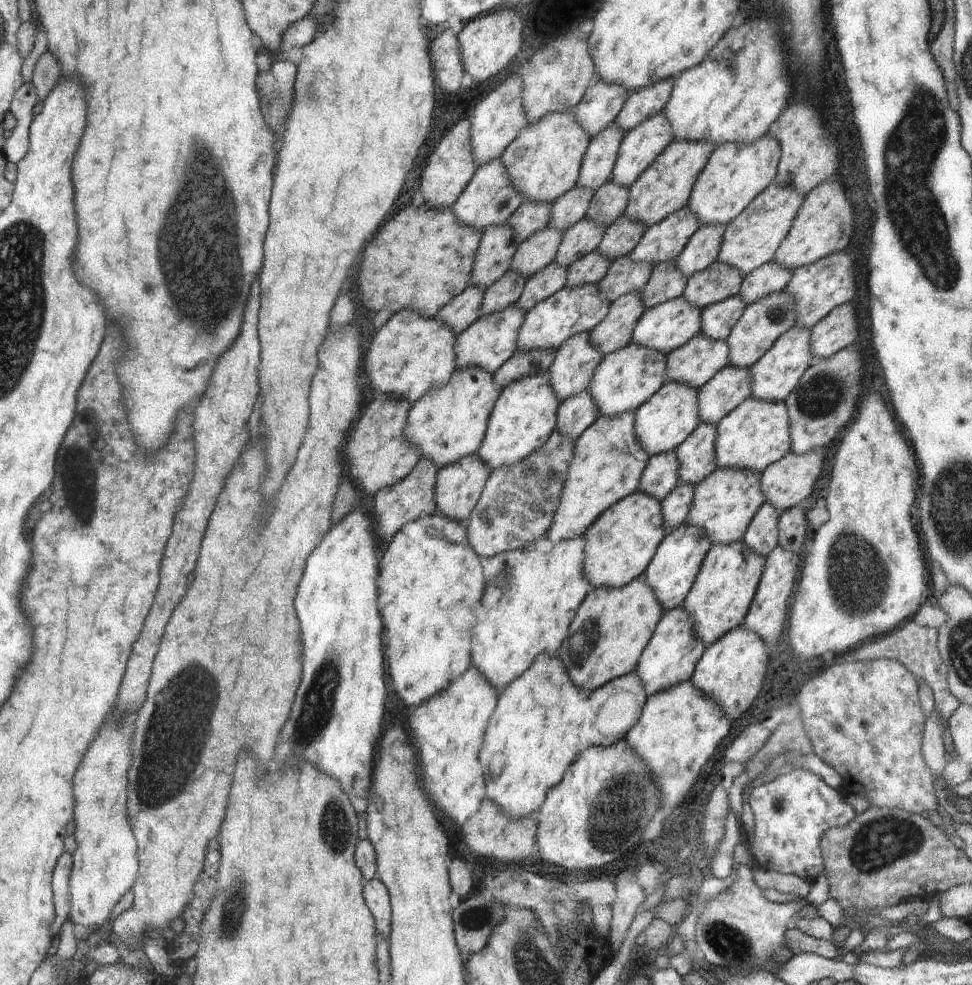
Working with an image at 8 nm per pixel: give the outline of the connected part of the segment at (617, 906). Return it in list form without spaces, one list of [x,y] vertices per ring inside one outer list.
[[[627,868],[615,877],[616,898],[610,904],[611,923],[608,938],[612,944],[615,954],[618,954],[632,920],[639,913],[638,908],[645,900],[644,891],[637,883],[636,869]]]

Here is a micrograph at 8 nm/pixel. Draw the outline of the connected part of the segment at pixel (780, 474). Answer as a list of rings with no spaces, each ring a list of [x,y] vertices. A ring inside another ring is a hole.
[[[822,450],[808,453],[790,452],[762,472],[762,491],[766,502],[774,505],[782,514],[787,508],[808,498],[814,490],[814,482],[824,468]]]

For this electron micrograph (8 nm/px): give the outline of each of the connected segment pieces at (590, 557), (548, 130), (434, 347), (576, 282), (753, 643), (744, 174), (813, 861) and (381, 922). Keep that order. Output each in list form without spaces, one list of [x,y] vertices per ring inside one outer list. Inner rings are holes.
[[[642,491],[632,493],[608,508],[582,535],[586,542],[583,560],[585,577],[594,588],[600,585],[619,587],[630,584],[646,572],[668,532],[662,516],[661,501]]]
[[[554,112],[527,125],[507,146],[499,160],[507,166],[514,185],[525,199],[554,202],[578,184],[583,158],[592,135],[576,120],[573,112]]]
[[[400,310],[374,336],[366,354],[366,370],[378,393],[404,397],[412,406],[430,390],[447,384],[458,368],[455,342],[458,336],[436,316],[425,317],[414,310]]]
[[[598,251],[588,253],[567,268],[567,283],[565,286],[572,288],[580,285],[597,285],[607,276],[609,264],[610,260],[599,255]]]
[[[742,624],[706,648],[699,664],[695,666],[691,681],[712,697],[727,717],[734,721],[750,708],[754,698],[760,694],[766,666],[768,654],[764,650],[763,638]]]
[[[766,134],[750,144],[727,142],[715,149],[716,154],[711,154],[712,162],[707,162],[708,170],[699,174],[700,182],[696,181],[696,190],[691,190],[692,202],[689,202],[688,208],[700,219],[701,224],[727,226],[764,189],[774,184],[782,147],[775,138]]]
[[[806,769],[787,770],[786,774],[778,776],[774,781],[756,786],[750,794],[748,804],[751,806],[755,824],[752,851],[755,862],[761,869],[796,875],[809,881],[816,880],[818,874],[825,870],[820,844],[823,834],[832,827],[850,824],[857,816],[854,809],[838,795],[836,789],[824,783],[819,775]]]
[[[374,877],[364,881],[363,898],[375,919],[375,929],[387,939],[390,938],[393,912],[391,895],[383,881]]]

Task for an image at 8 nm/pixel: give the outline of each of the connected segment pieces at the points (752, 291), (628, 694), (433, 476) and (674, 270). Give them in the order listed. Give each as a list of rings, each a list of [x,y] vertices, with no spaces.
[[[772,260],[766,265],[759,266],[754,272],[743,276],[739,294],[745,306],[748,306],[774,292],[785,290],[793,276],[792,270]]]
[[[635,670],[622,677],[616,677],[595,691],[592,704],[588,704],[588,710],[584,710],[582,724],[578,724],[580,726],[580,751],[592,747],[610,746],[626,736],[642,716],[643,706],[648,699],[643,679]]]
[[[422,457],[412,473],[408,474],[399,484],[394,484],[391,488],[380,489],[375,494],[374,510],[378,535],[384,538],[394,537],[412,521],[419,520],[424,514],[430,516],[436,512],[438,507],[435,503],[435,486],[438,484],[439,469],[435,462]]]
[[[670,259],[653,266],[651,280],[640,290],[640,296],[646,308],[661,302],[682,297],[689,278],[677,267],[677,261]]]

